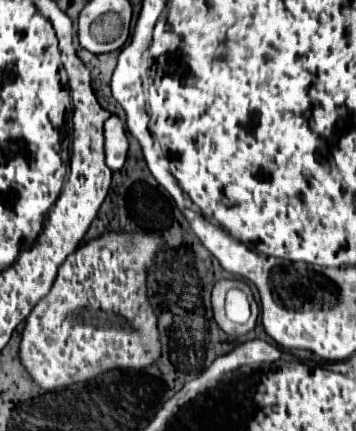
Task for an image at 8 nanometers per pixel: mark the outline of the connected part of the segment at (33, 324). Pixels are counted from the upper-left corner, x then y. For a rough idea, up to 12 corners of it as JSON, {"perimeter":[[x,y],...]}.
{"perimeter":[[164,241],[80,245],[26,319],[44,391],[160,357],[146,275]]}

